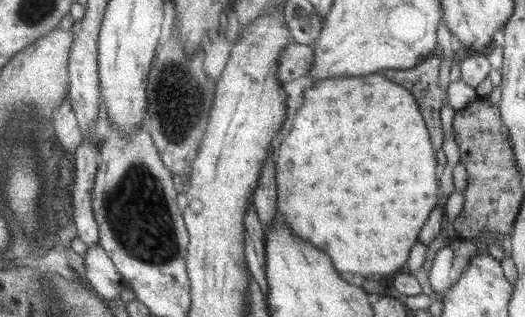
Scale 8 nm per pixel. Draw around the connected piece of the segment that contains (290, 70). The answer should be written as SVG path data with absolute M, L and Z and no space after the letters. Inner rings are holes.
M291 42L287 48L283 48L283 54L279 58L279 80L285 84L301 76L309 76L313 62L315 62L313 46Z

